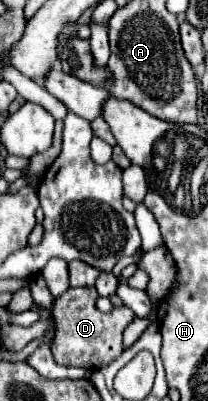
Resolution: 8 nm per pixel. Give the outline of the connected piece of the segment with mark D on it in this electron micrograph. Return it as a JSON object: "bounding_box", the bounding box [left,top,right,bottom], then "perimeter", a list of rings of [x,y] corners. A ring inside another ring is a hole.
{"bounding_box":[52,287,132,369],"perimeter":[[[78,287],[68,289],[62,297],[54,301],[54,321],[56,337],[52,343],[52,353],[56,363],[74,365],[84,369],[96,369],[120,357],[122,353],[122,331],[132,321],[132,311],[128,307],[116,307],[112,313],[102,313],[96,307],[98,291],[96,287]]]}

